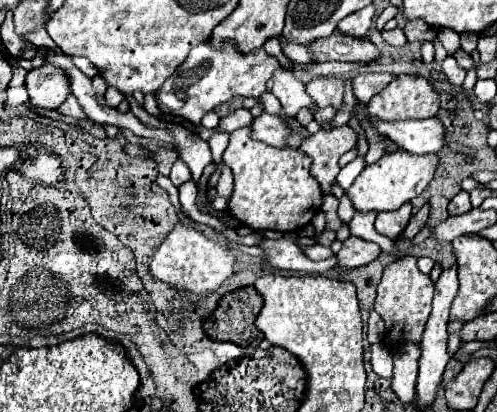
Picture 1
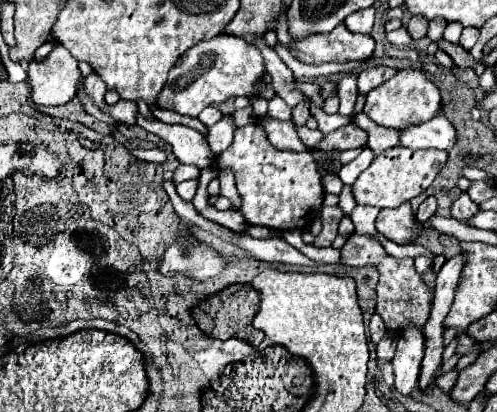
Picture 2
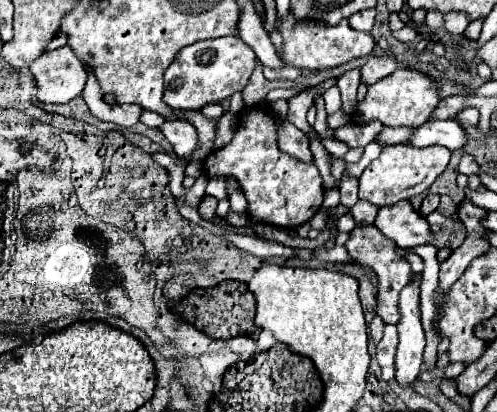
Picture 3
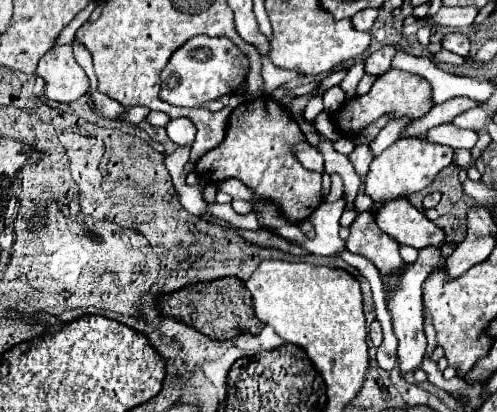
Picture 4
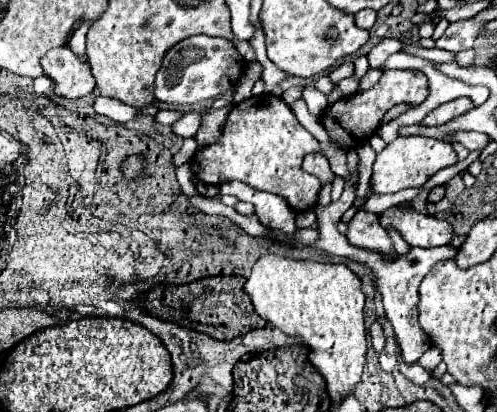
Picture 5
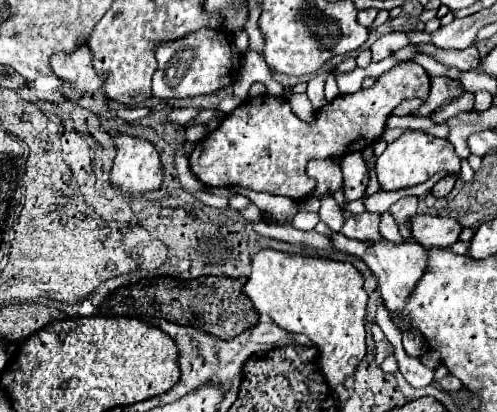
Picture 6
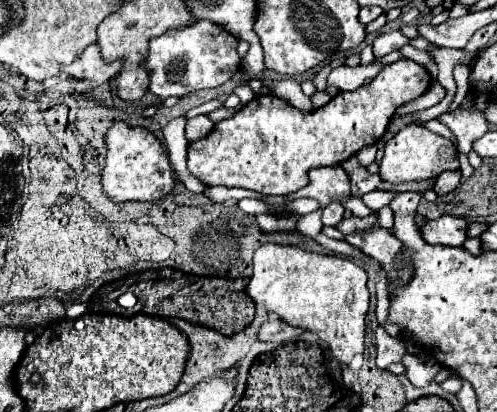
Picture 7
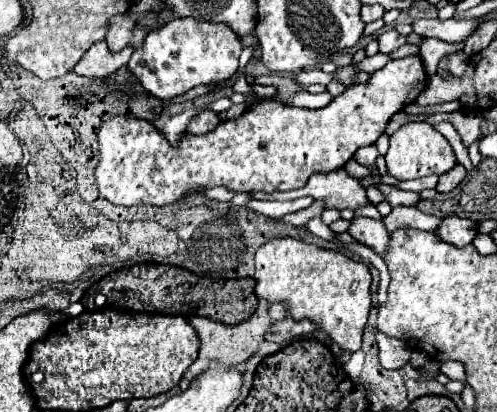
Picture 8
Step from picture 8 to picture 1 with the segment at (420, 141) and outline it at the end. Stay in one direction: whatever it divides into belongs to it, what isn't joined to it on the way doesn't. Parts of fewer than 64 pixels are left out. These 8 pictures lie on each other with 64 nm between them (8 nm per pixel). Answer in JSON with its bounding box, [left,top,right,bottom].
[346,150,440,212]

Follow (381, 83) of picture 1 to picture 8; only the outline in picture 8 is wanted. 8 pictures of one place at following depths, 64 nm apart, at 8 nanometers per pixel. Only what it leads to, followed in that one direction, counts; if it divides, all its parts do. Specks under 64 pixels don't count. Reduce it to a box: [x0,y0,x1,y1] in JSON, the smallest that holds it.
[378,30,406,54]

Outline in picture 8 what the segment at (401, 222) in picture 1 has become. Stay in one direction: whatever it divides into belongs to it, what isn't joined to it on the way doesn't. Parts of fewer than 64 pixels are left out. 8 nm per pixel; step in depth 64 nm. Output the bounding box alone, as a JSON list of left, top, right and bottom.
[436,216,478,248]

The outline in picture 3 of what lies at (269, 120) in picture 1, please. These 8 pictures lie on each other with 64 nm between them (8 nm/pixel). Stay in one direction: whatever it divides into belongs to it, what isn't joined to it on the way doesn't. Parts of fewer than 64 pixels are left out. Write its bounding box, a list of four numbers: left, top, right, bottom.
[278,120,314,164]

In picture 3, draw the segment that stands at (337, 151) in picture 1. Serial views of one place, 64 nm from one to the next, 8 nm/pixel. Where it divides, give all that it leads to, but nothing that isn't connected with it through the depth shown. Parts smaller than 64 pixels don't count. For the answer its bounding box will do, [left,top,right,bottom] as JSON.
[334,120,382,148]

